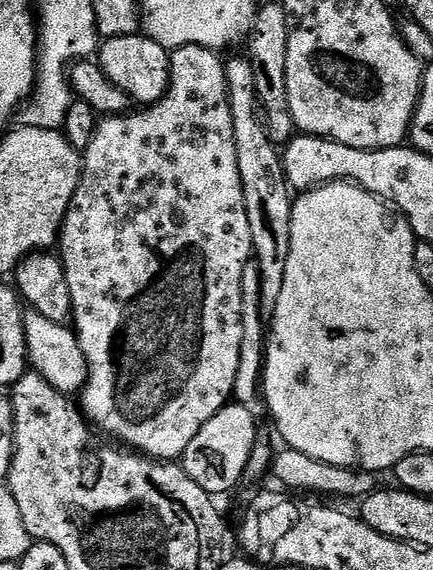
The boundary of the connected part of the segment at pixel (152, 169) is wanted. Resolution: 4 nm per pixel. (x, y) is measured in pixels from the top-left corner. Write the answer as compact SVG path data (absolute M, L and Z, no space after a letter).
M184 46L172 51L169 87L159 101L138 109L138 114L126 112L105 116L98 121L95 136L83 151L79 188L69 205L59 239L59 257L67 272L67 284L71 284L71 322L89 365L89 378L79 395L80 409L102 435L144 454L146 458L162 462L180 459L187 444L199 436L203 424L230 405L235 372L239 372L239 344L243 340L243 268L247 268L253 258L253 241L251 224L247 224L239 160L235 156L235 124L231 124L225 62L217 58L220 57L214 51L202 46Z

